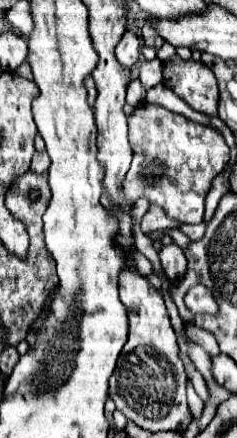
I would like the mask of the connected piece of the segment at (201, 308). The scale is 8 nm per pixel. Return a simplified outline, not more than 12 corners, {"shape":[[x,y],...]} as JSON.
{"shape":[[189,289],[185,305],[193,313],[217,313],[211,291]]}

